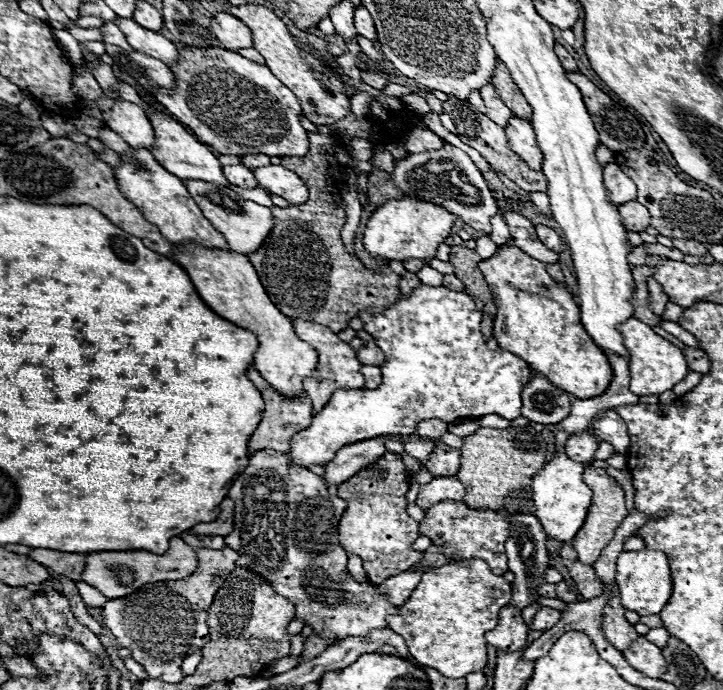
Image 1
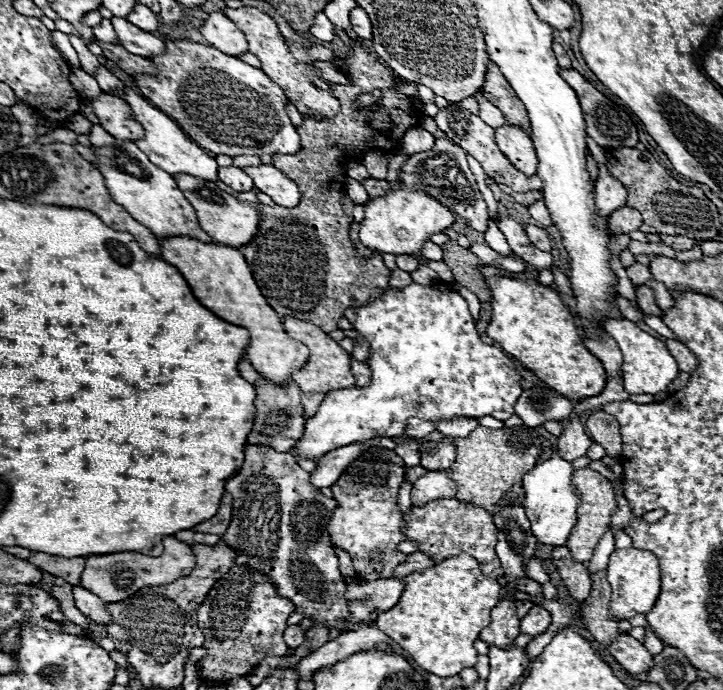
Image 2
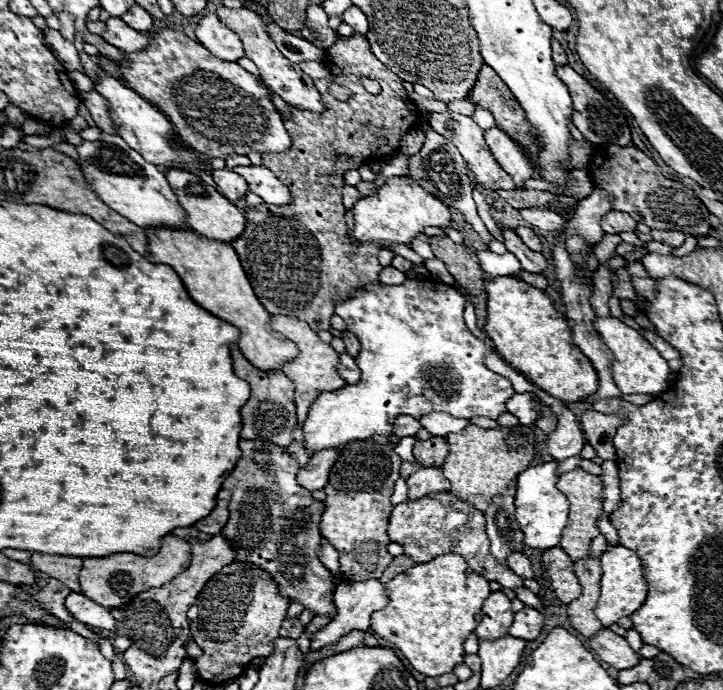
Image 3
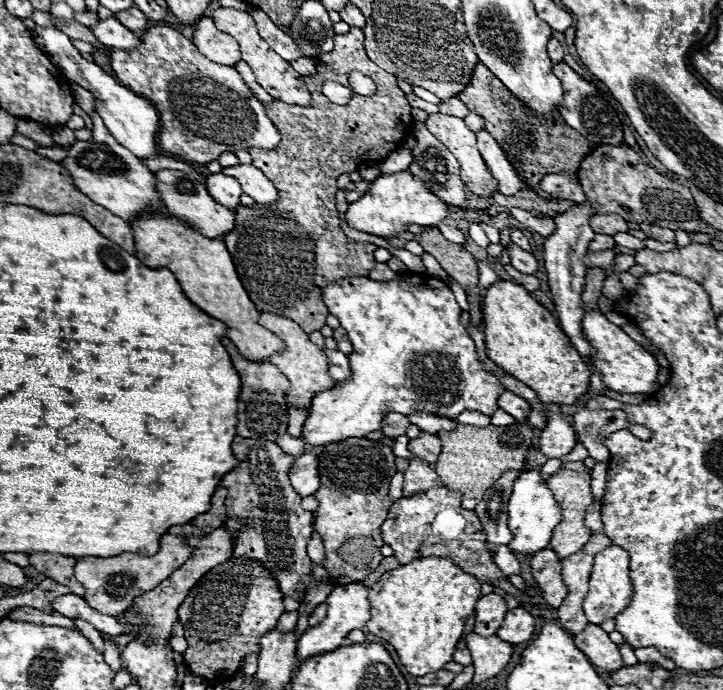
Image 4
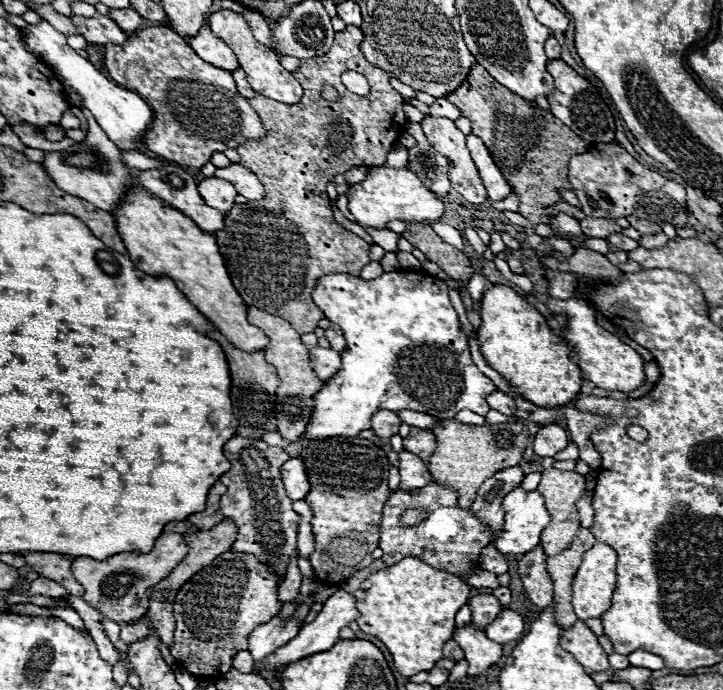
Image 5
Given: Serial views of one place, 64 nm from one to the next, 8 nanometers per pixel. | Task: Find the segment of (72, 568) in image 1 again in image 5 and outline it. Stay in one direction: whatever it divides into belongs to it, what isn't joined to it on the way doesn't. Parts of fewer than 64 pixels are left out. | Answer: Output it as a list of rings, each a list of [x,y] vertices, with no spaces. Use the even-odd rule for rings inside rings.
[[[30,552],[30,554],[26,554],[26,562],[40,576],[62,584],[70,594],[74,594],[74,596],[82,596],[84,594],[84,588],[72,576],[72,570],[70,570],[72,558],[70,556],[48,554],[48,552]]]

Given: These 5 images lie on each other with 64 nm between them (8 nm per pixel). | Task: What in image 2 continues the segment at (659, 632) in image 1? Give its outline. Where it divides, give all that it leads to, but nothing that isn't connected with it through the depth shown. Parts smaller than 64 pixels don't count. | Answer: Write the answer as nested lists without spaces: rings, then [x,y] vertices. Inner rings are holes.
[[[652,630],[646,634],[644,644],[650,648],[650,652],[652,652],[652,654],[660,654],[660,652],[664,650],[664,642],[662,642],[662,640],[656,636],[656,632],[652,632]]]

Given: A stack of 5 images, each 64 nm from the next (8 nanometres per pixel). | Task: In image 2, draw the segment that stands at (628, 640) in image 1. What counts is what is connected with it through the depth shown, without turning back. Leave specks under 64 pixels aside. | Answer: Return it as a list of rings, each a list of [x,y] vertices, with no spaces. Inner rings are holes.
[[[604,572],[598,574],[590,574],[592,576],[592,596],[586,598],[584,602],[580,602],[584,606],[582,610],[582,626],[592,634],[592,638],[596,638],[602,644],[612,644],[612,640],[616,640],[618,636],[624,636],[626,632],[622,632],[618,628],[616,618],[606,618],[610,612],[610,582],[606,580]]]

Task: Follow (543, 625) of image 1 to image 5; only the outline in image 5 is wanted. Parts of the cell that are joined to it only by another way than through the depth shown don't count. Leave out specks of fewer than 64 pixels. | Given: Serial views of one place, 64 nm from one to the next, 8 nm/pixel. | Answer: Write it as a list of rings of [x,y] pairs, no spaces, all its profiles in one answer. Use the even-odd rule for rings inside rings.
[[[502,610],[500,616],[492,622],[492,626],[486,628],[486,636],[492,638],[494,642],[508,644],[520,640],[528,630],[528,624],[524,616],[516,610]]]

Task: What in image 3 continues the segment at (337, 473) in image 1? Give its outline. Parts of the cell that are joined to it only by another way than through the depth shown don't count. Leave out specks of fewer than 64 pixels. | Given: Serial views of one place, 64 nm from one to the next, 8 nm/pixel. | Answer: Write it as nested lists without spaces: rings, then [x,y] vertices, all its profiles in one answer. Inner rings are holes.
[[[330,448],[328,452],[316,452],[316,456],[310,456],[310,464],[306,468],[300,468],[298,472],[298,482],[300,486],[308,488],[310,492],[322,490],[328,484],[330,472],[340,458],[340,450]]]

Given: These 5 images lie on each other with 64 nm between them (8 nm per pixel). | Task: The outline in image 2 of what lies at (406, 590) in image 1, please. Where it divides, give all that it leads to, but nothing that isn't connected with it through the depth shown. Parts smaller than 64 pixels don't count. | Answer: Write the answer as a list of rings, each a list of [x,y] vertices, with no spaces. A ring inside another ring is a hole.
[[[402,578],[352,582],[348,588],[348,600],[362,600],[362,604],[352,604],[352,620],[368,620],[372,610],[390,610],[400,600],[404,586]]]

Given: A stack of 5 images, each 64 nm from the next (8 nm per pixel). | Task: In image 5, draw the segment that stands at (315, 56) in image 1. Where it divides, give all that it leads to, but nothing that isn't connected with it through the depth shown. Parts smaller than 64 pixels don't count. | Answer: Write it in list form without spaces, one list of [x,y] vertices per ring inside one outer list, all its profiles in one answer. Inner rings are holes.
[[[218,10],[218,12],[208,16],[208,24],[210,24],[212,32],[216,32],[216,36],[220,36],[220,38],[228,40],[228,44],[232,44],[232,50],[236,52],[238,62],[246,70],[248,82],[256,92],[260,92],[266,98],[274,98],[278,102],[284,102],[284,104],[298,104],[302,100],[304,90],[302,90],[300,82],[294,78],[292,72],[282,68],[280,56],[274,50],[260,44],[252,36],[252,30],[250,30],[250,26],[248,26],[248,22],[246,22],[246,18],[242,14],[232,12],[232,10]]]

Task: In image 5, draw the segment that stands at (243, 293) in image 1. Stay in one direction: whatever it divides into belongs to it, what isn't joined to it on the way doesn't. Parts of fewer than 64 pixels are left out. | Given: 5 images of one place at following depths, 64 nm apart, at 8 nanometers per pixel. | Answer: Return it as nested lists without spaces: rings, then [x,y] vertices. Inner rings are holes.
[[[136,186],[120,204],[120,208],[116,212],[112,212],[116,216],[118,222],[118,232],[128,248],[130,260],[144,272],[158,276],[158,274],[166,274],[172,276],[172,280],[176,282],[176,286],[180,288],[180,292],[210,320],[218,326],[218,330],[242,352],[264,352],[264,348],[270,344],[270,338],[256,328],[254,324],[248,322],[248,304],[242,300],[242,296],[238,294],[238,290],[232,284],[232,278],[228,274],[224,256],[214,240],[214,236],[204,234],[190,218],[186,218],[184,214],[180,214],[178,210],[170,208],[168,204],[164,204],[160,198],[148,194],[144,188]]]

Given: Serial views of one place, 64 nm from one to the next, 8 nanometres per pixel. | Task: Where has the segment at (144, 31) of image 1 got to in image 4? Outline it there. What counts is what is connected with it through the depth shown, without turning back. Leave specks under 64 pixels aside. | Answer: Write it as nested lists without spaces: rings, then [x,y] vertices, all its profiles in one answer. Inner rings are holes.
[[[114,16],[106,18],[106,20],[98,20],[98,24],[92,28],[92,32],[96,34],[96,38],[110,46],[110,48],[118,48],[118,50],[132,50],[140,44],[140,36],[132,30],[128,30],[126,26],[122,26]]]

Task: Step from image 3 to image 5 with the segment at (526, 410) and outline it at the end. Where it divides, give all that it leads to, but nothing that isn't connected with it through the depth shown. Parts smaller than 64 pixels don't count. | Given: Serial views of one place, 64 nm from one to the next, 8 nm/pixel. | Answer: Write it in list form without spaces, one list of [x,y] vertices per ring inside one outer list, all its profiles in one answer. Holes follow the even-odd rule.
[[[494,392],[492,396],[488,396],[488,404],[492,410],[498,410],[510,418],[516,418],[516,400],[510,398],[504,392]]]

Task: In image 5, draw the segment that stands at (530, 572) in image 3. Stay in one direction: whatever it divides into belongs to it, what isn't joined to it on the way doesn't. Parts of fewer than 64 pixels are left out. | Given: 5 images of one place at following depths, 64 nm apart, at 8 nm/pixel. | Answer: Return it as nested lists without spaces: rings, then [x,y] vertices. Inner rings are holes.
[[[488,546],[482,552],[482,566],[494,574],[508,574],[510,572],[510,560],[508,556],[504,556],[496,546]]]

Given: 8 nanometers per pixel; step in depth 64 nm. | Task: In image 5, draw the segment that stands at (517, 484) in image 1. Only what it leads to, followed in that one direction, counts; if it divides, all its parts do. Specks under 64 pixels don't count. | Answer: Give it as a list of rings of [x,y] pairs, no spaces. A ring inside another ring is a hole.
[[[456,418],[446,419],[444,426],[436,428],[436,452],[432,454],[428,462],[428,470],[432,470],[432,476],[436,478],[438,484],[448,486],[450,490],[458,492],[458,504],[462,508],[470,508],[472,502],[476,500],[478,488],[492,478],[496,472],[518,466],[528,442],[530,442],[530,432],[528,428],[516,420],[510,418],[506,424],[484,424],[484,426],[470,426],[462,424]]]

